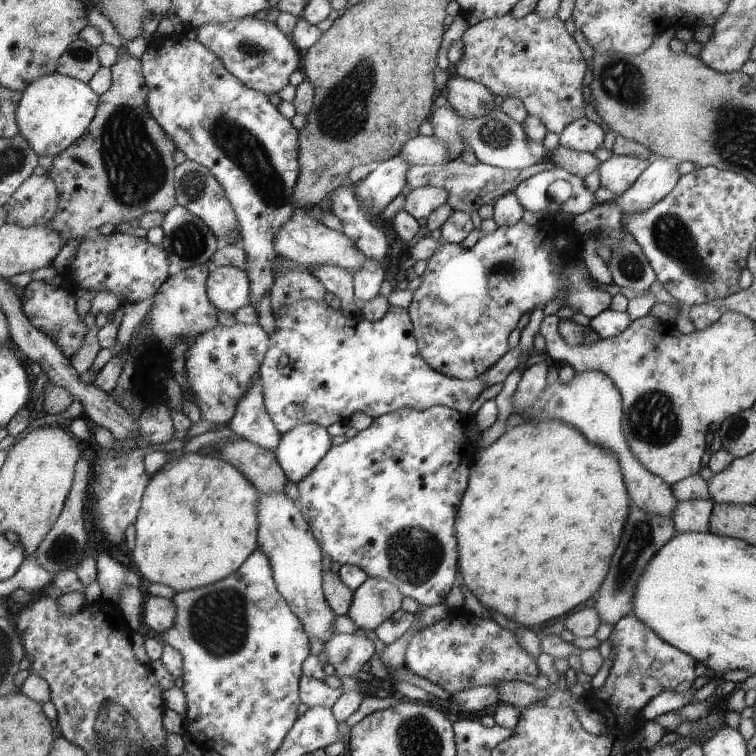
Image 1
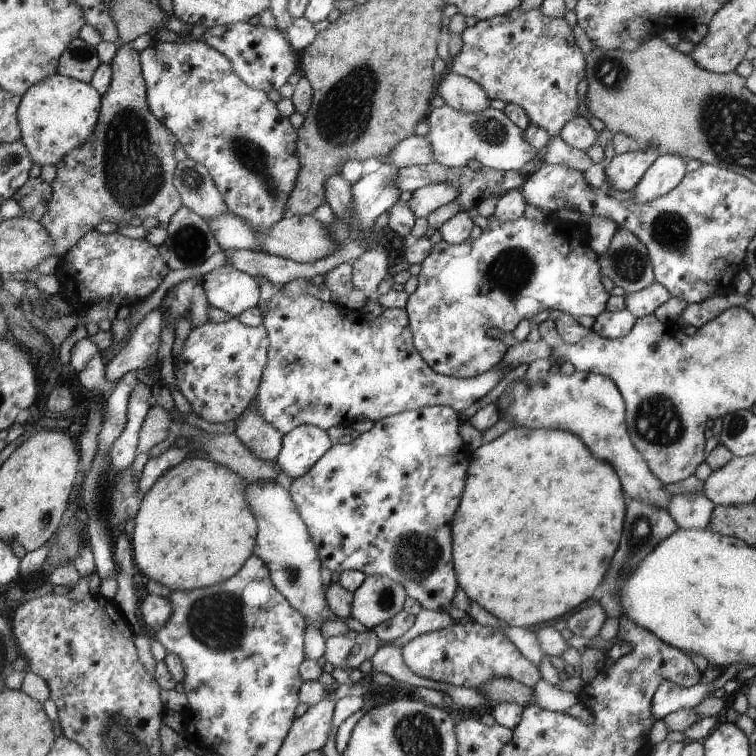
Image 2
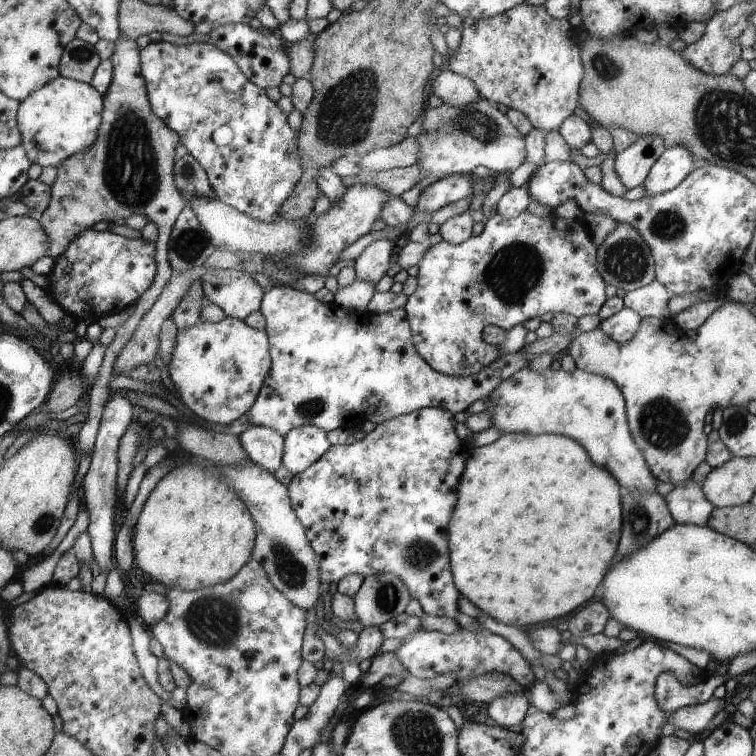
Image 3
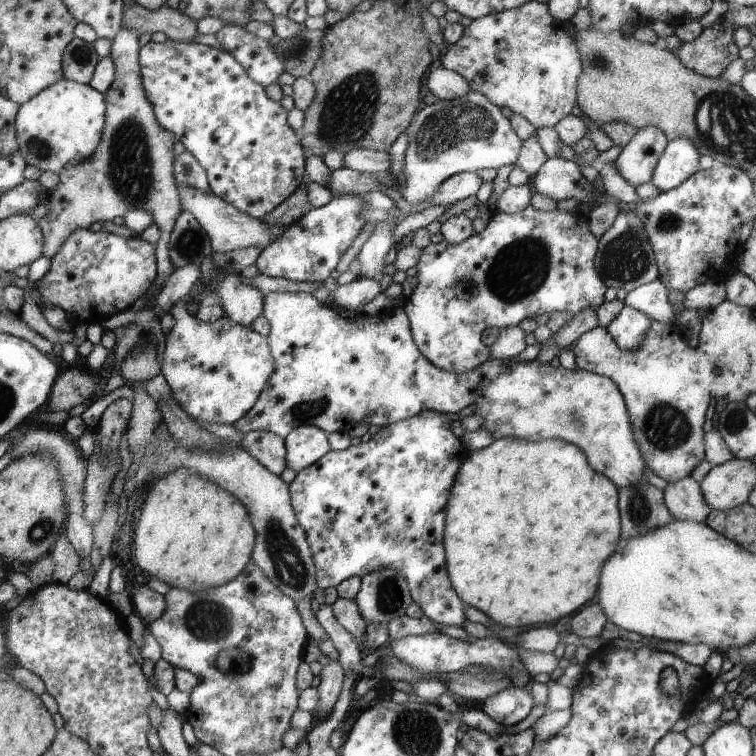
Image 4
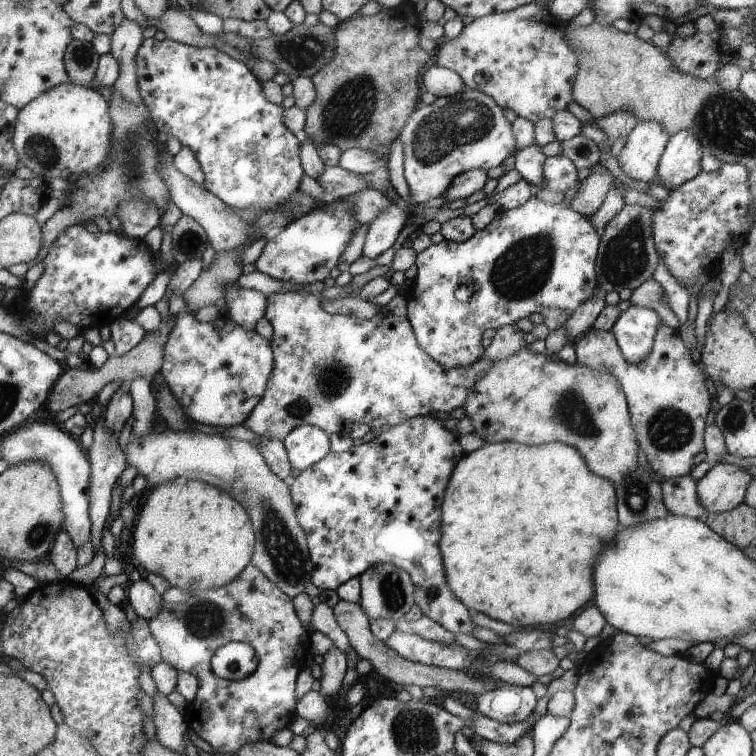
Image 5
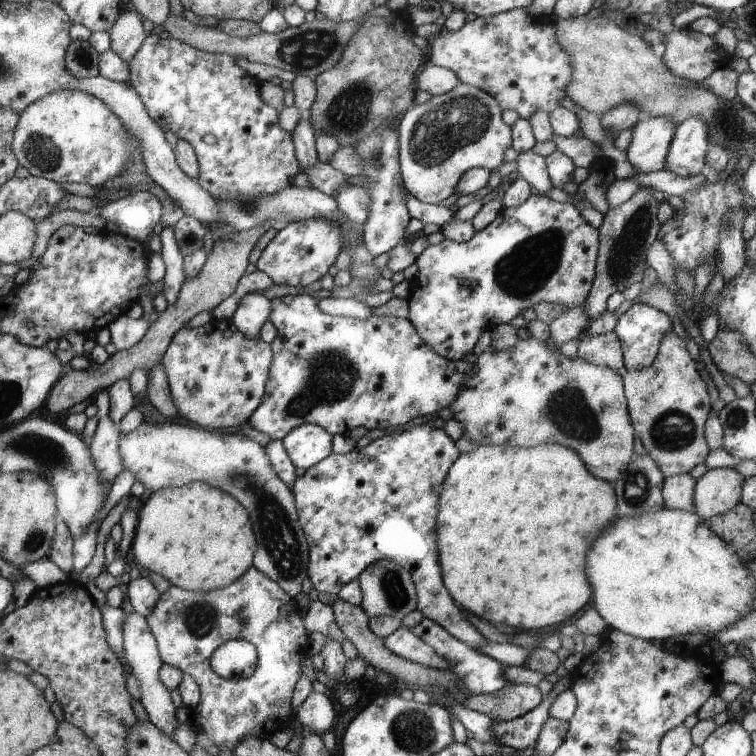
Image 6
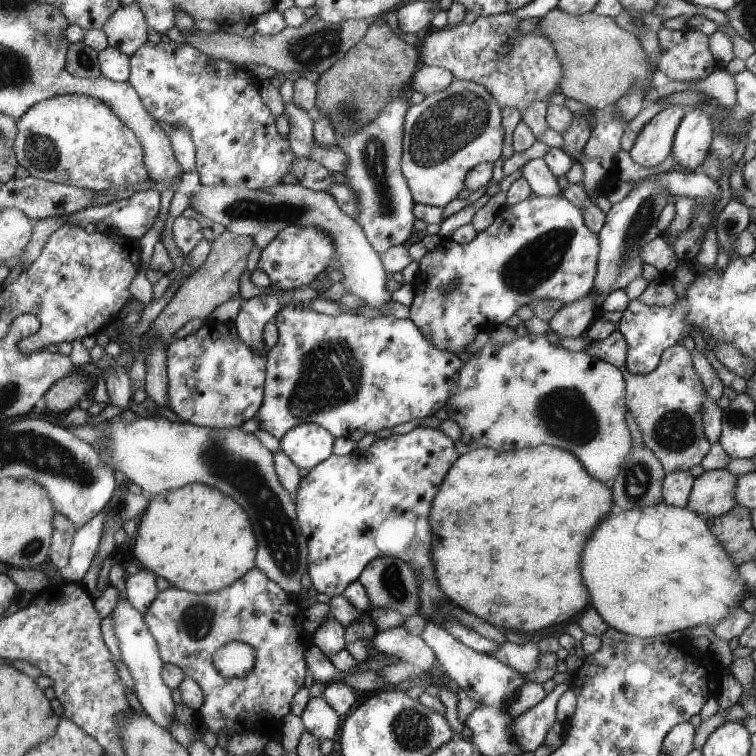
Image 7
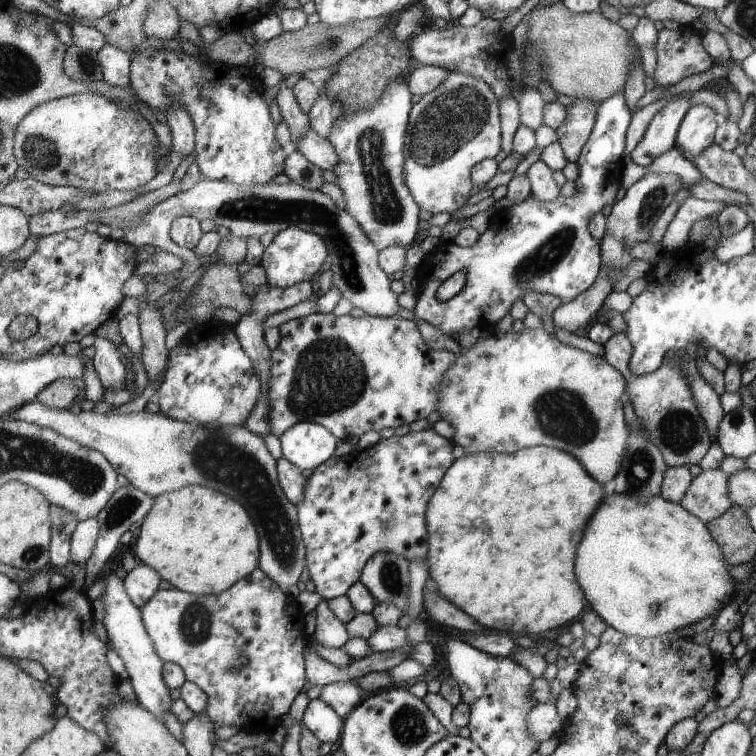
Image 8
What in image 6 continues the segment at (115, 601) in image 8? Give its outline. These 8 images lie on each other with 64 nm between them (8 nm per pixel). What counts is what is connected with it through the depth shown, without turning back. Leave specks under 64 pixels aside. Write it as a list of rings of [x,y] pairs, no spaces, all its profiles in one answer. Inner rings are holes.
[[[136,611],[134,613],[126,613],[126,620],[122,626],[123,648],[127,664],[130,665],[131,673],[136,675],[140,682],[142,696],[140,696],[141,704],[148,713],[150,723],[157,726],[166,738],[170,738],[172,742],[176,742],[176,734],[183,724],[177,715],[177,706],[171,699],[171,692],[166,690],[166,686],[160,682],[158,670],[160,670],[163,662],[159,655],[156,637],[149,629],[146,618]]]

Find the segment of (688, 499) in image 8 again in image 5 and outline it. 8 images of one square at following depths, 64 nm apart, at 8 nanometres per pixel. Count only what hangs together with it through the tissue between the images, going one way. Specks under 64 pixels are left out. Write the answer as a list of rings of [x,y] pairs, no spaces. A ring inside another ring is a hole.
[[[715,463],[705,476],[697,481],[698,498],[706,513],[722,513],[736,508],[745,502],[746,490],[749,489],[752,475],[746,468],[729,463]]]

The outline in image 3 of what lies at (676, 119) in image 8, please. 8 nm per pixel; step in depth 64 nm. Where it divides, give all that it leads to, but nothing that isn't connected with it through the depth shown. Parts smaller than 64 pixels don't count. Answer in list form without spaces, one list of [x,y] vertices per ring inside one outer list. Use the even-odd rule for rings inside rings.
[[[639,136],[630,148],[616,154],[614,169],[618,179],[628,190],[640,186],[666,149],[662,136]]]

